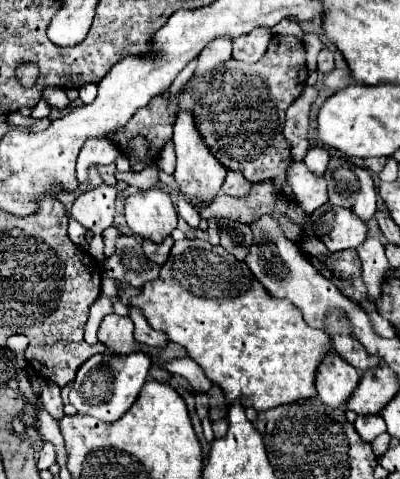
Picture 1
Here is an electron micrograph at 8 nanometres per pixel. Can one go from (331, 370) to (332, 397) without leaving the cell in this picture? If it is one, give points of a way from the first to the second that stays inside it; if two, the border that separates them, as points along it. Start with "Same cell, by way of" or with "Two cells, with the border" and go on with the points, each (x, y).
Same cell, by way of (335, 397)

